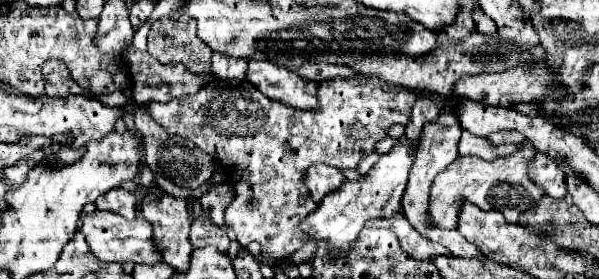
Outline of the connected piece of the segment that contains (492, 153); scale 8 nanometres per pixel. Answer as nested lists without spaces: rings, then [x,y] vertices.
[[[462,135],[460,137],[460,155],[476,155],[486,161],[494,161],[498,157],[506,157],[512,151],[516,151],[516,145],[504,145],[504,147],[492,147],[484,137],[476,135]]]

